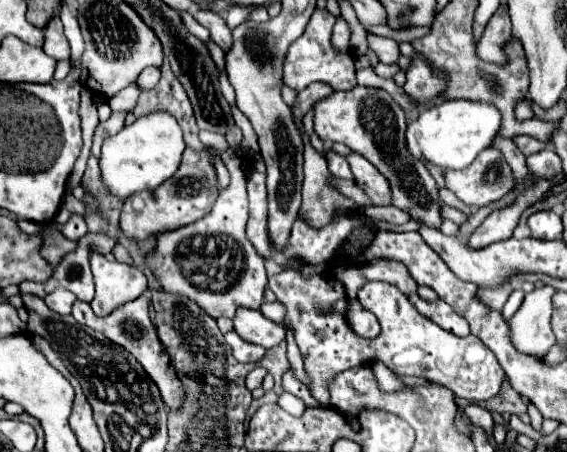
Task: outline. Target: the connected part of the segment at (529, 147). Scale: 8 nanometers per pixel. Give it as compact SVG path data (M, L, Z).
M518 135L518 137L514 137L512 141L516 143L516 147L518 147L526 157L544 149L544 143L540 143L540 141L534 139L534 137L528 137L528 135Z

